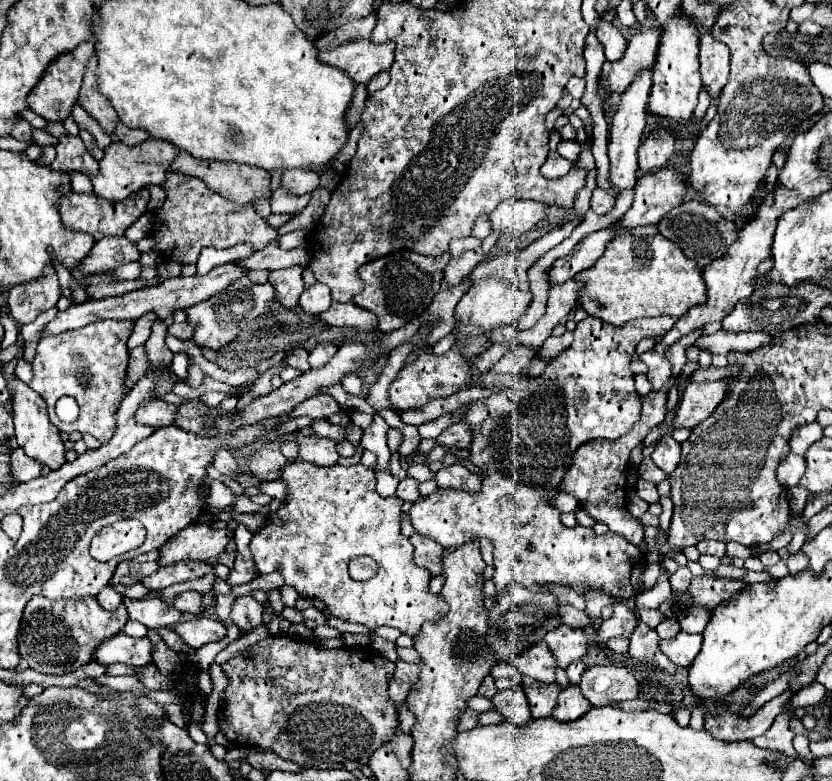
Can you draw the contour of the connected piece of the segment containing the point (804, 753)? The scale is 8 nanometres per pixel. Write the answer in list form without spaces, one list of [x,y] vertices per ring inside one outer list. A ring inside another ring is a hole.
[[[797,735],[797,737],[793,739],[793,747],[795,747],[797,755],[799,755],[805,763],[811,763],[811,761],[813,761],[813,755],[811,755],[811,751],[809,751],[809,739],[807,739],[807,737]]]

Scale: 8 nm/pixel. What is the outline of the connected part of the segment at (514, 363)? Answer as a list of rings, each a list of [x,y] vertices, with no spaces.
[[[519,347],[517,351],[509,351],[501,357],[501,361],[493,367],[497,373],[511,373],[511,375],[517,375],[521,373],[529,363],[531,359],[537,357],[537,353],[531,353],[531,349],[523,349]]]

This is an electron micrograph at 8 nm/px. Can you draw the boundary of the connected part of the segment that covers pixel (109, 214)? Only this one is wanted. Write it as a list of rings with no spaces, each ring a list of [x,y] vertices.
[[[141,189],[139,193],[131,195],[127,201],[119,201],[119,203],[109,203],[105,199],[99,199],[97,195],[87,195],[87,193],[73,193],[69,191],[61,201],[59,201],[59,215],[63,219],[63,225],[71,231],[83,231],[89,233],[95,241],[107,237],[107,235],[123,235],[125,229],[141,215],[147,211],[147,203],[149,203],[149,191]]]

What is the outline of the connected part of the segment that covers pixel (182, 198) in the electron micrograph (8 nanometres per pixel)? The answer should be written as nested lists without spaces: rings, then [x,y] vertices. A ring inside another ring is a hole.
[[[167,173],[167,181],[161,185],[165,189],[165,203],[155,211],[153,223],[153,251],[169,257],[177,263],[197,261],[201,249],[205,247],[233,247],[237,243],[251,243],[253,249],[263,249],[277,231],[269,227],[249,205],[235,205],[235,201],[221,197],[211,191],[203,181],[183,173]]]

